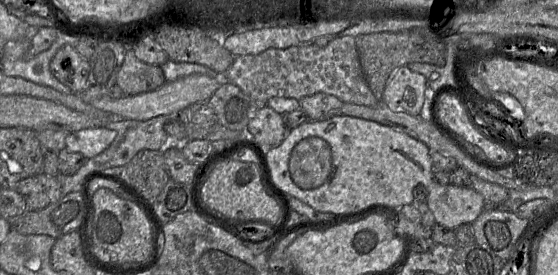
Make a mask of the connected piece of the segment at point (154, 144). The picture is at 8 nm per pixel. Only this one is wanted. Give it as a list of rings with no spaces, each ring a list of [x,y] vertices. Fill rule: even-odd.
[[[159,115],[147,120],[121,119],[106,123],[106,128],[117,132],[117,136],[110,146],[97,156],[87,160],[73,175],[61,175],[60,183],[62,196],[83,188],[87,178],[96,170],[105,170],[112,167],[125,166],[141,150],[163,150],[169,143],[169,137],[164,125],[169,116]]]

